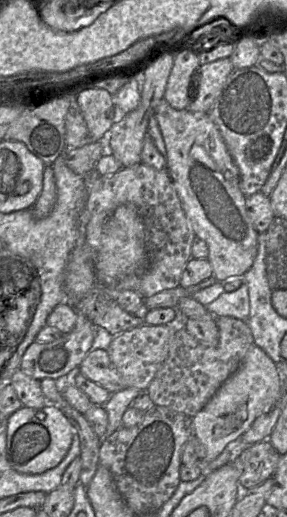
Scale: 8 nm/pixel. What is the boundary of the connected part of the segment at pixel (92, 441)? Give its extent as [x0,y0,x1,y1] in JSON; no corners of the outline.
[60,396,101,489]

